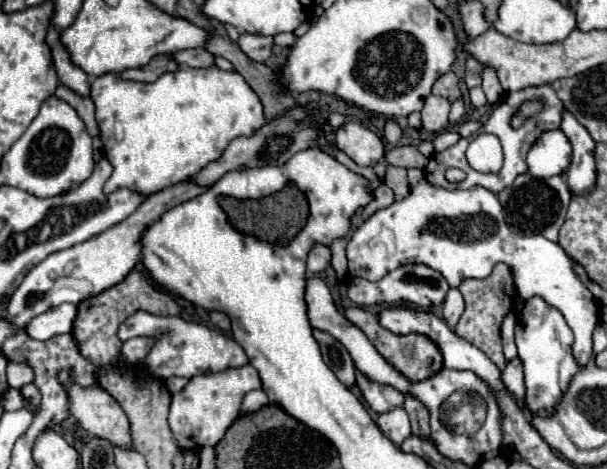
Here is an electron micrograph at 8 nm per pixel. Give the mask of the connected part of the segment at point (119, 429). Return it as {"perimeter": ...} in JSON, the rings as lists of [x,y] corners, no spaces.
{"perimeter":[[[69,371],[61,373],[61,383],[69,389],[69,397],[71,397],[71,413],[73,417],[77,417],[77,421],[81,423],[81,427],[95,435],[95,437],[107,437],[113,445],[121,447],[121,449],[133,449],[133,439],[131,439],[131,423],[127,419],[127,415],[123,413],[121,405],[105,391],[105,389],[81,389],[77,387],[71,377]]]}

